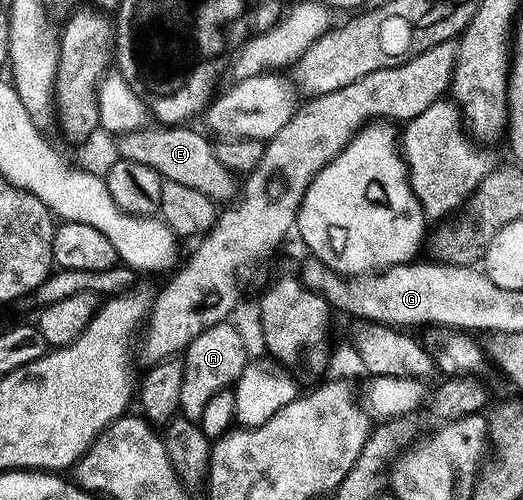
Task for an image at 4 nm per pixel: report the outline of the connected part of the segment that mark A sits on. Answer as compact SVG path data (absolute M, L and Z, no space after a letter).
M222 323L215 327L207 327L190 343L183 354L185 374L183 375L183 391L181 392L180 412L190 421L200 422L203 407L207 407L207 399L219 391L236 386L241 372L247 364L245 357L245 341L233 323Z

